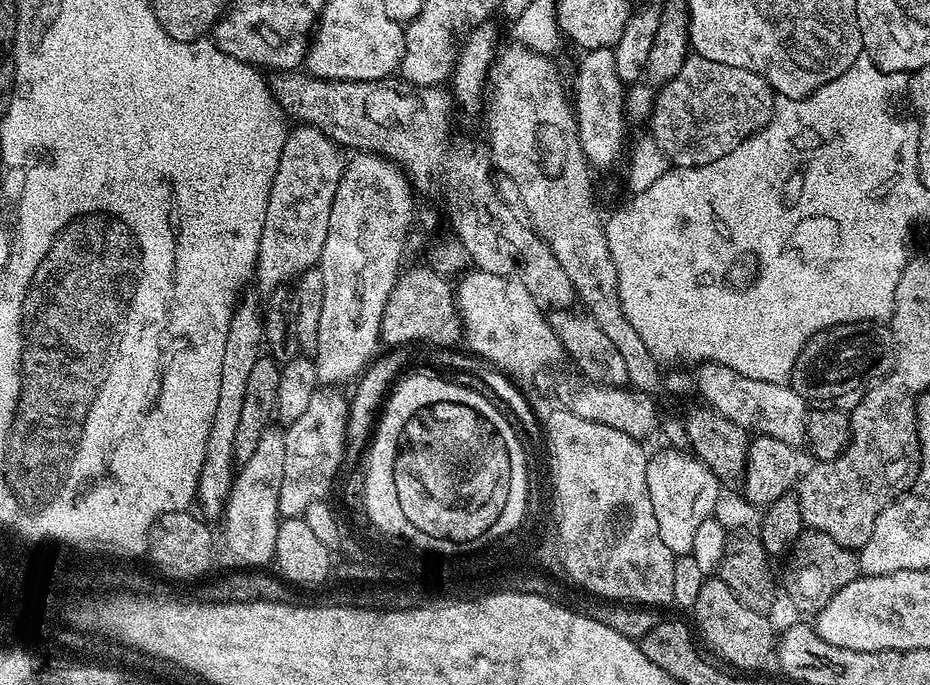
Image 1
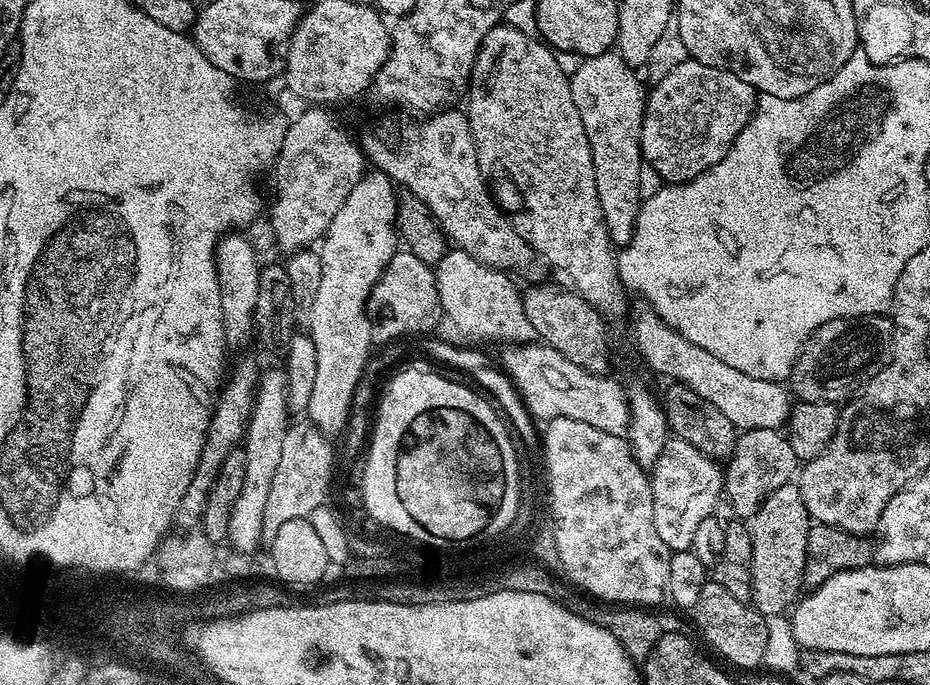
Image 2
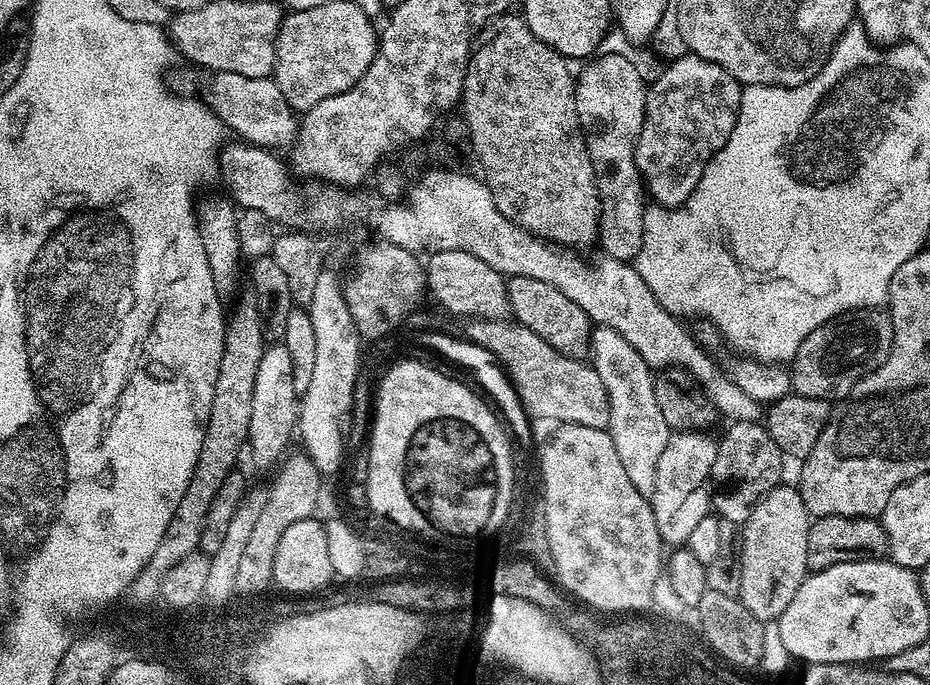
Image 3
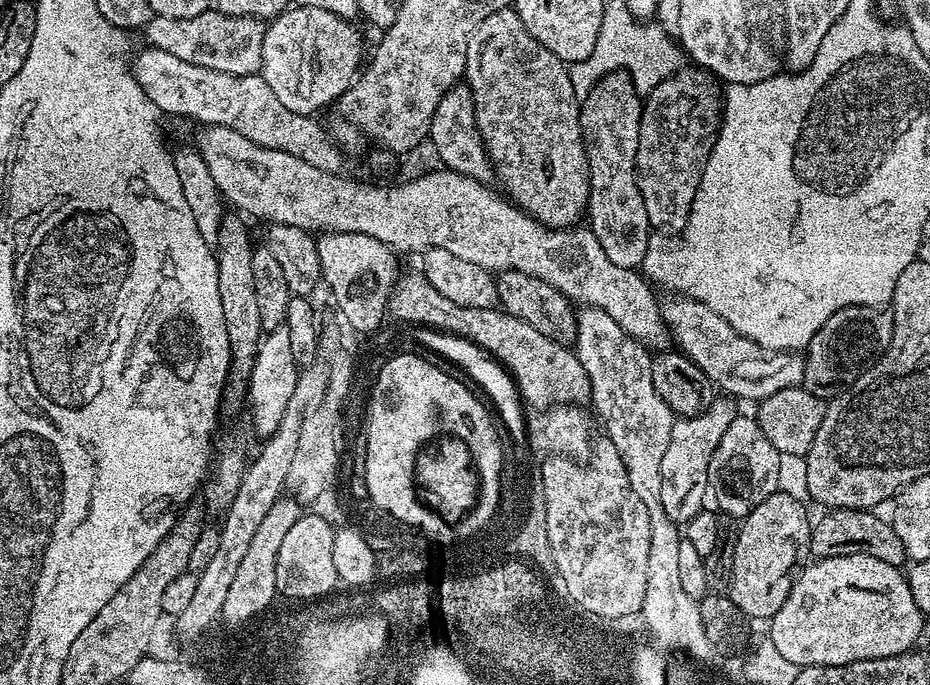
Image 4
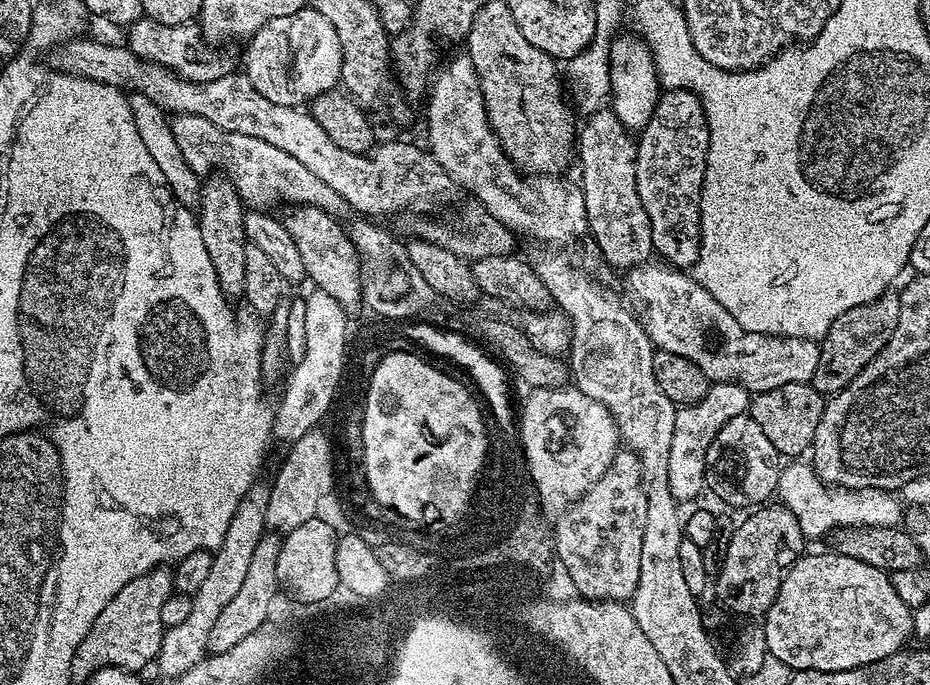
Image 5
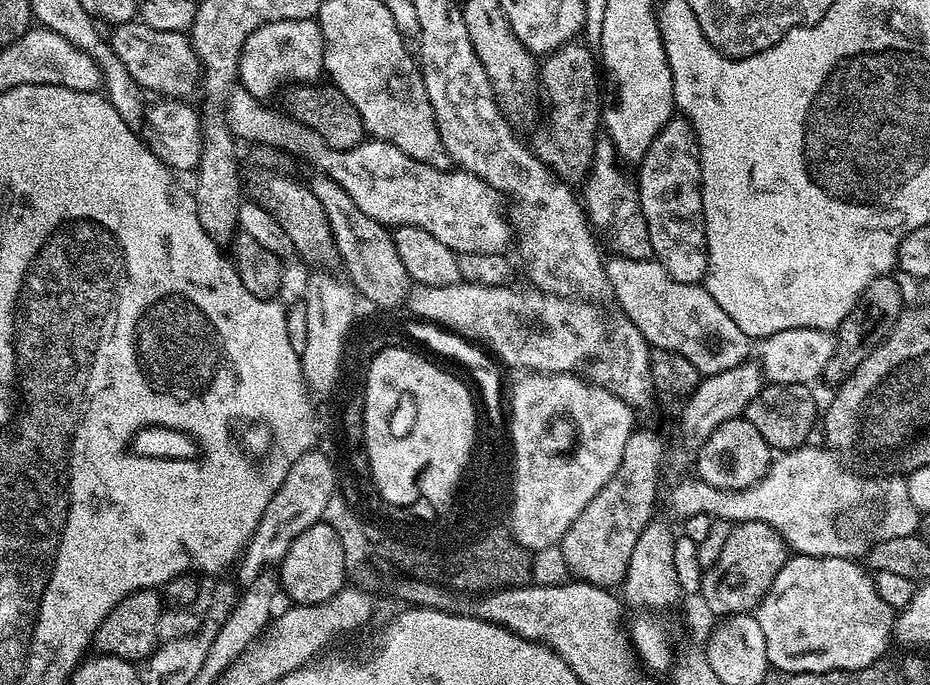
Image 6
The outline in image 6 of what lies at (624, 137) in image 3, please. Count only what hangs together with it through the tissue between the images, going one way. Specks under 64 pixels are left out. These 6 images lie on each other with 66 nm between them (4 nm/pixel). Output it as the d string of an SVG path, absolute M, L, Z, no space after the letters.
M607 138L597 139L591 170L582 186L582 203L589 223L602 238L604 236L611 253L630 258L631 261L647 260L652 256L652 247L649 228L646 226L645 216L641 214L639 191L619 166L621 167L612 141Z

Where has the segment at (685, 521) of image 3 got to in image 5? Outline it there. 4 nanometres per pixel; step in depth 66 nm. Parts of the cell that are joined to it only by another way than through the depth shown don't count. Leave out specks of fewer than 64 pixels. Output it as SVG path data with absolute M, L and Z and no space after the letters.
M722 382L713 383L698 402L677 407L674 414L674 438L670 442L670 494L674 494L676 501L692 500L700 491L705 491L708 447L714 438L718 438L718 430L722 430L730 418L738 418L749 411L749 403L748 389L734 382Z

